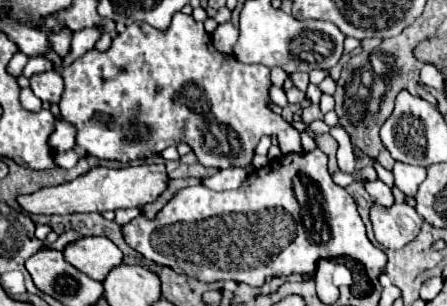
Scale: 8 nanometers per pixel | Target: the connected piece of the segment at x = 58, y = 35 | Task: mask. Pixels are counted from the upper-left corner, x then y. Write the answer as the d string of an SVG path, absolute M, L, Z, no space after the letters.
M64 27L64 29L60 29L60 31L54 31L54 33L50 33L50 37L48 37L52 49L54 49L60 57L64 57L64 55L70 51L70 39L72 39L72 31L70 31L68 27Z

